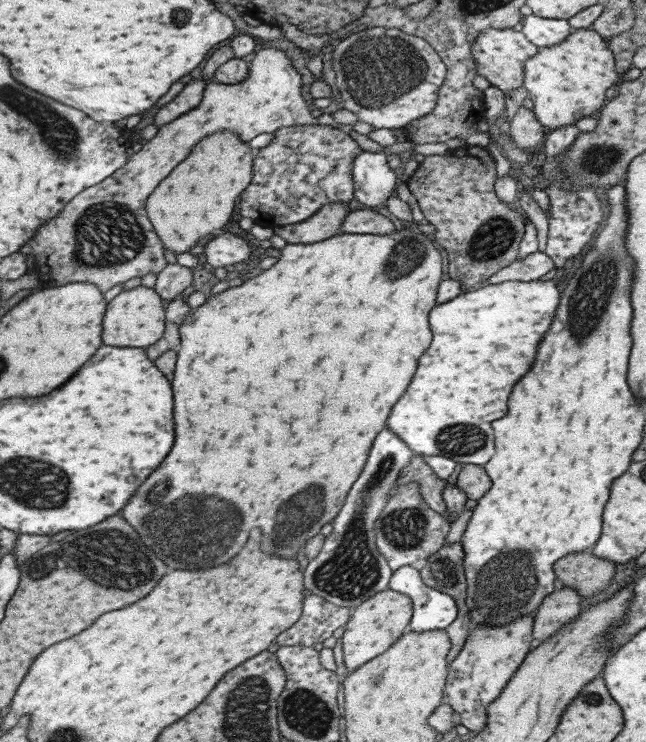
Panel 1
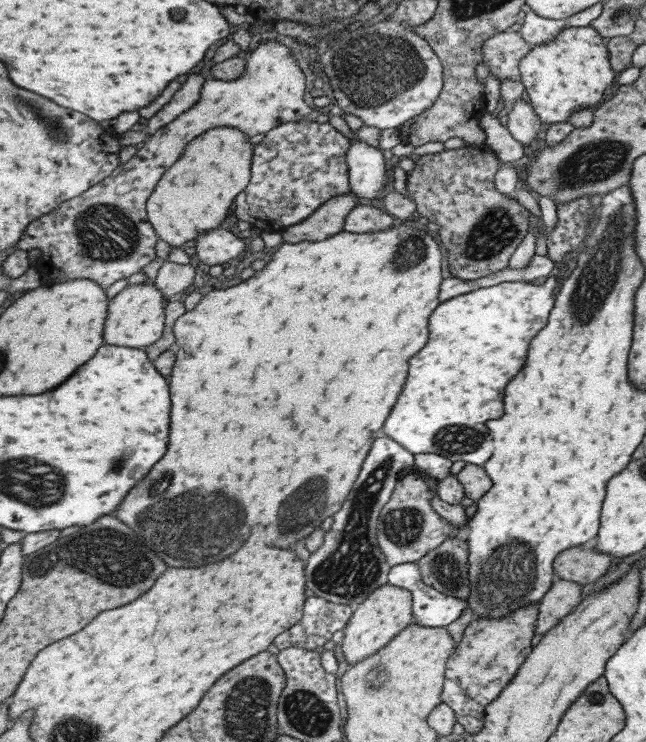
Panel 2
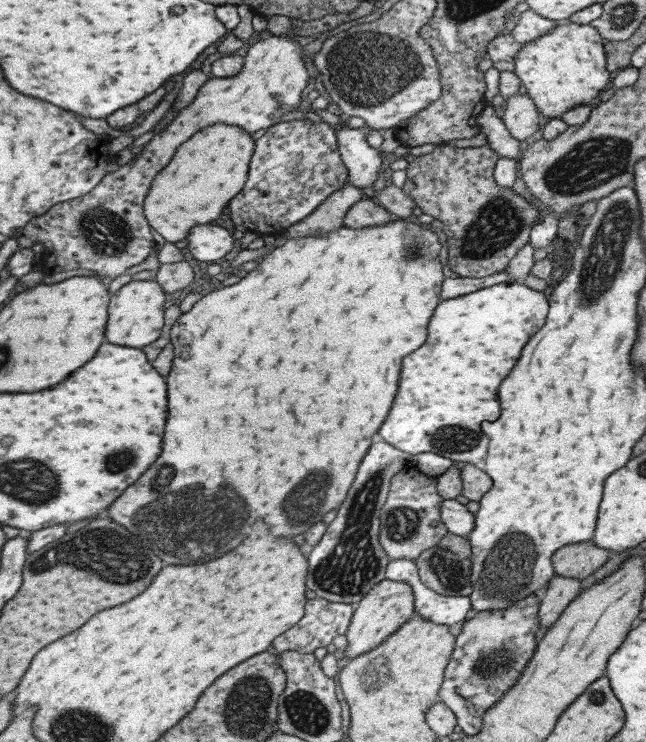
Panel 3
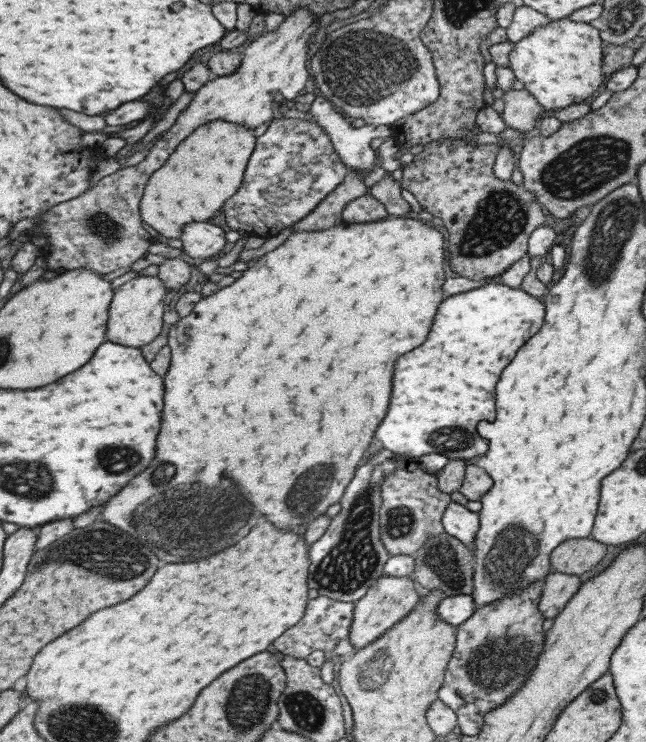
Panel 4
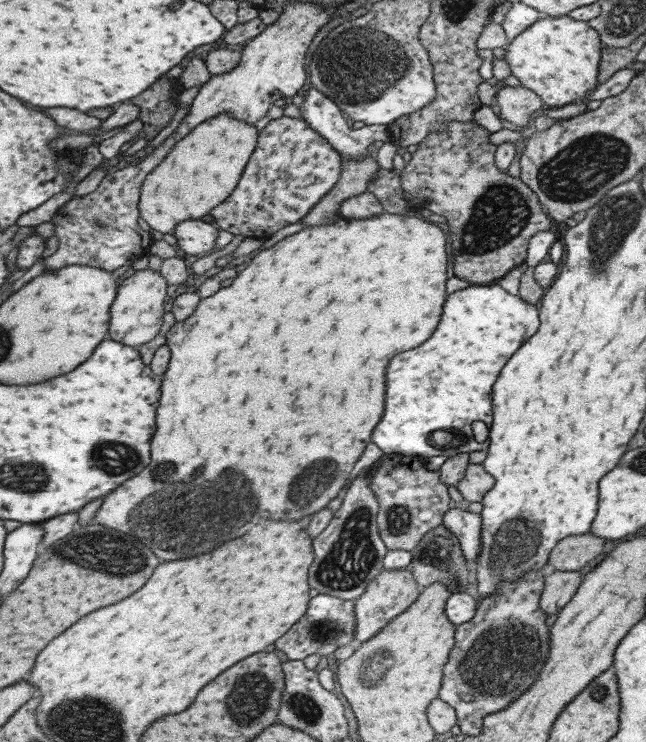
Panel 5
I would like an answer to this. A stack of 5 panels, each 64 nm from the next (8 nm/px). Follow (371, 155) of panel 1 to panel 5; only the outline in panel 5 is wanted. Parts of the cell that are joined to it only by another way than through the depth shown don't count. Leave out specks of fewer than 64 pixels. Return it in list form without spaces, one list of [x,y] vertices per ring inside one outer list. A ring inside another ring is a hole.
[[[314,88],[309,89],[304,96],[304,104],[300,106],[300,115],[302,119],[308,123],[314,130],[320,133],[329,144],[335,148],[336,152],[342,156],[343,159],[363,159],[370,154],[368,147],[373,142],[391,142],[388,127],[386,125],[365,125],[360,129],[350,129],[348,122],[344,118],[344,114],[338,109],[336,103],[332,102],[330,98],[323,96],[319,90]]]

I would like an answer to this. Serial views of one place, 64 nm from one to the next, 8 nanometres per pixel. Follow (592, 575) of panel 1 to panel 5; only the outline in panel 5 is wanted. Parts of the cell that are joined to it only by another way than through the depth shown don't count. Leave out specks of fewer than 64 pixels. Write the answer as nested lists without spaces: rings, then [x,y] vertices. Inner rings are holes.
[[[591,532],[567,536],[556,543],[549,554],[548,562],[556,571],[580,572],[590,560],[602,554],[604,541]]]

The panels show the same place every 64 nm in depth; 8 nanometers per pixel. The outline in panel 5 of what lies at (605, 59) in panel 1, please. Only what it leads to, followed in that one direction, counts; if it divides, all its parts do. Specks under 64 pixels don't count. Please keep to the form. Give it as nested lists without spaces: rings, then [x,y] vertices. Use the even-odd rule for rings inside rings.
[[[569,14],[557,17],[542,15],[505,46],[503,59],[509,64],[511,74],[520,80],[521,86],[532,90],[543,104],[563,107],[580,102],[600,85],[597,76],[603,47],[598,31],[586,21],[574,20]]]

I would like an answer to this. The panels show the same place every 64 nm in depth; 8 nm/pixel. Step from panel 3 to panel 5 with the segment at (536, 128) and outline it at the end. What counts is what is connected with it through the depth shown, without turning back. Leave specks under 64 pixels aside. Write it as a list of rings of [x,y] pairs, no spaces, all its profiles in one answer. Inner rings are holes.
[[[504,86],[497,89],[496,100],[500,107],[500,119],[510,127],[522,127],[532,119],[532,114],[542,108],[542,100],[524,86]]]

